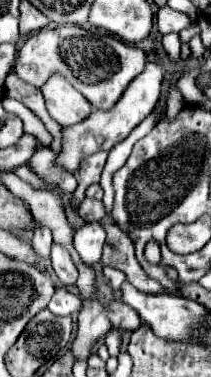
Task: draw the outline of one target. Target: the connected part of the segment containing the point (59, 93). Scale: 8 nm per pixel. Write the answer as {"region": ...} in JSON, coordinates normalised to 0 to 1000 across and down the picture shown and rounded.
{"region":[[[242,199],[194,231],[232,305],[299,337],[393,321],[431,300],[422,268],[299,199]]]}

